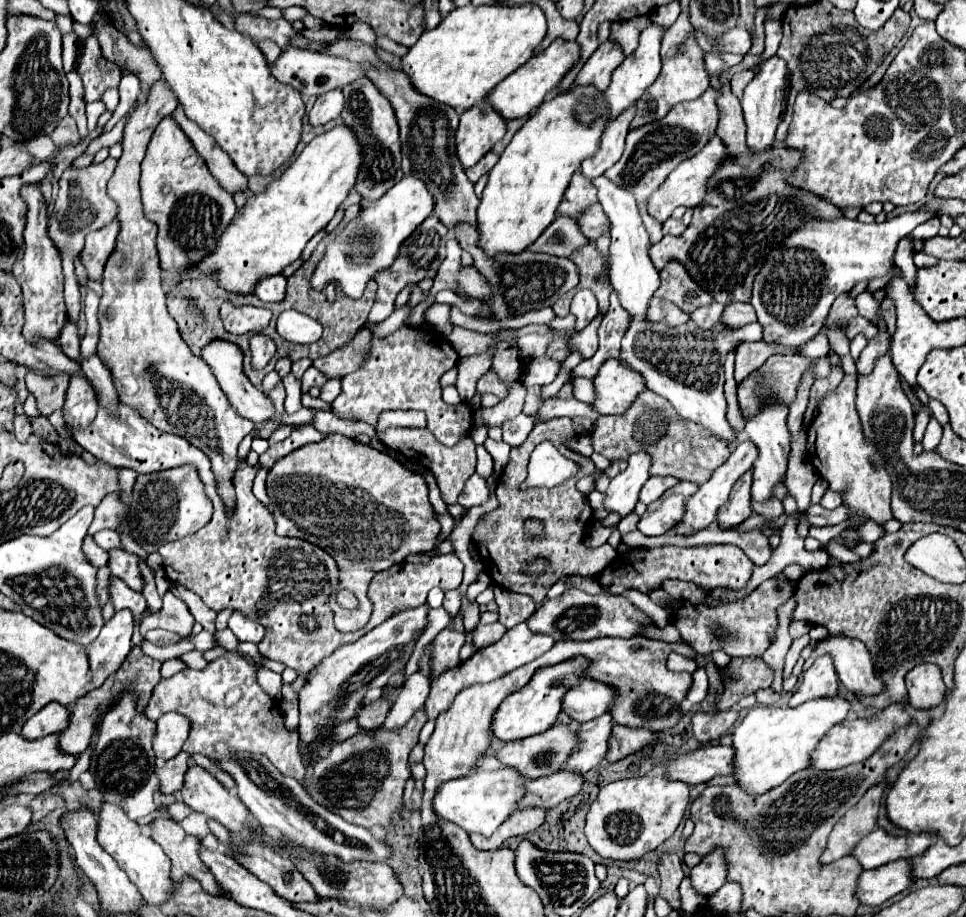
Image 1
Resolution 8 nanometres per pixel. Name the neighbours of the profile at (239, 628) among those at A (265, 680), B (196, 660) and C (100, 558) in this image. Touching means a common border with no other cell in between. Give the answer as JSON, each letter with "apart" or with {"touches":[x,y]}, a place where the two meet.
{"A":"apart","B":"apart","C":"apart"}

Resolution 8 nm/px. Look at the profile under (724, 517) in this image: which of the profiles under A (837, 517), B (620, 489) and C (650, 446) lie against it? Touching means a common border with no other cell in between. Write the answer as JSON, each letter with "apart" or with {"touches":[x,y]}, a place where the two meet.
{"A":"apart","B":"apart","C":"apart"}

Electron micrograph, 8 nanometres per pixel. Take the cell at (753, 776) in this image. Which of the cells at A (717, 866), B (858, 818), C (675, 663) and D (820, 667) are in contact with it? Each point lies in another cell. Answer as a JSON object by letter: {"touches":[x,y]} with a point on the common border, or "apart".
{"A":"apart","B":"apart","C":"apart","D":{"touches":[809,700]}}

